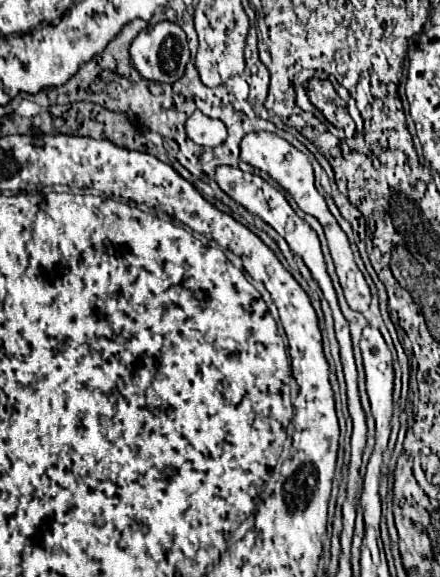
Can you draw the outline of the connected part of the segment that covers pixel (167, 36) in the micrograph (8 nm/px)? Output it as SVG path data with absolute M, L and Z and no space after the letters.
M161 21L153 27L147 27L145 31L141 31L133 39L129 55L131 55L131 65L137 69L137 73L143 79L173 85L185 73L185 65L189 61L189 45L187 45L187 37L179 25L169 23L169 21Z

